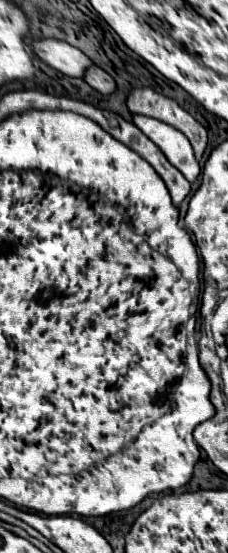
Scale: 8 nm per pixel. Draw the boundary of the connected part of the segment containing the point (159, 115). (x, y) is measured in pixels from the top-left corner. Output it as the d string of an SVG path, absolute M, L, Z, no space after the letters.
M132 87L128 93L128 99L126 99L126 107L130 109L130 113L154 117L154 119L164 121L164 123L176 127L178 131L182 131L188 137L188 141L192 143L196 159L202 159L202 153L208 143L206 129L190 113L186 113L174 99L164 97L148 87L138 87L138 89Z

